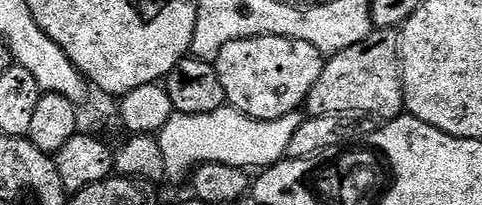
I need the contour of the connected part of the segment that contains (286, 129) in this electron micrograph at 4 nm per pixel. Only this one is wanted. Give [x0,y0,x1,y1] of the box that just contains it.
[158,105,304,179]

